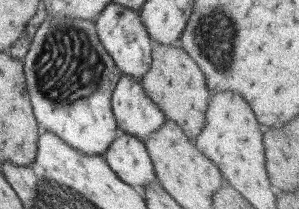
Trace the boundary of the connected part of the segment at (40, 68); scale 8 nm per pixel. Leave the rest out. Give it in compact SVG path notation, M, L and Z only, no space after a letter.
M48 16L34 34L30 52L24 58L24 72L26 72L30 100L34 106L34 116L44 130L54 132L68 147L75 148L88 156L103 155L107 152L120 132L113 115L111 98L122 72L100 42L94 21Z

